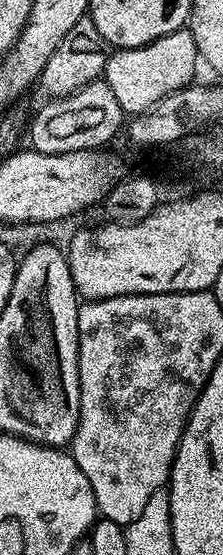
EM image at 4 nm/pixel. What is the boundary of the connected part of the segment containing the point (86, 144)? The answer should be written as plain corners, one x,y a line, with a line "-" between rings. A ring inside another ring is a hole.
96,82
78,89
68,96
51,98
43,108
34,113
29,124
30,147
37,152
57,154
77,150
102,149
115,135
120,135
125,124
125,113
113,98
113,90
105,82

